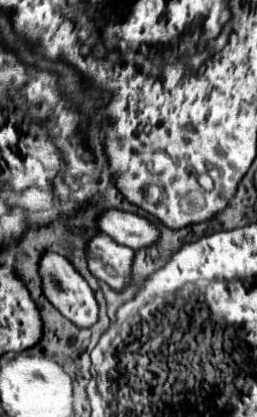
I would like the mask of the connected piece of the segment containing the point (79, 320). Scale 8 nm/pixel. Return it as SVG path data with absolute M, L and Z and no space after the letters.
M46 253L40 261L40 277L44 283L44 295L52 301L52 305L56 305L56 309L66 319L70 319L78 327L88 327L98 321L98 303L94 299L94 293L88 287L86 279L80 273L76 273L68 259L56 253Z

